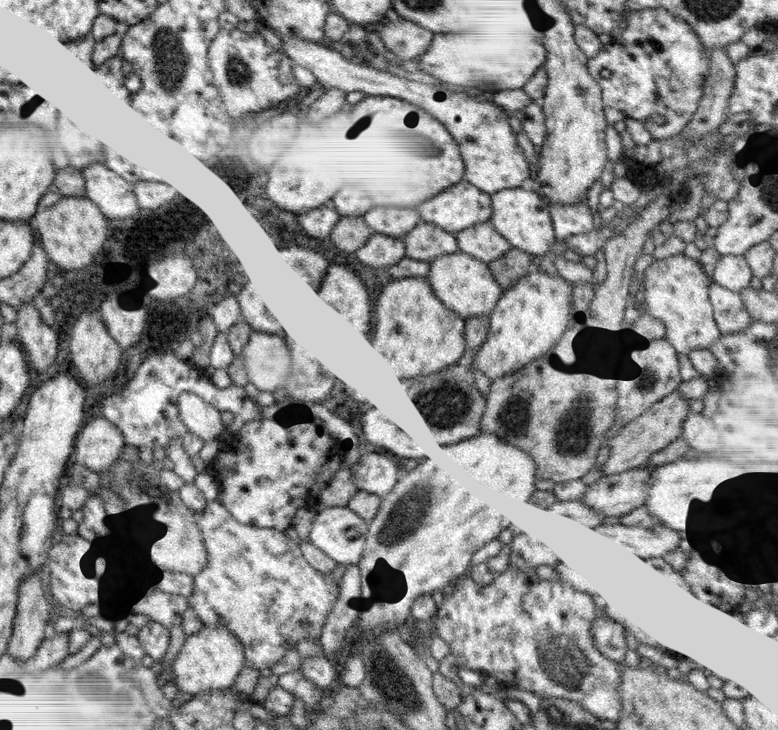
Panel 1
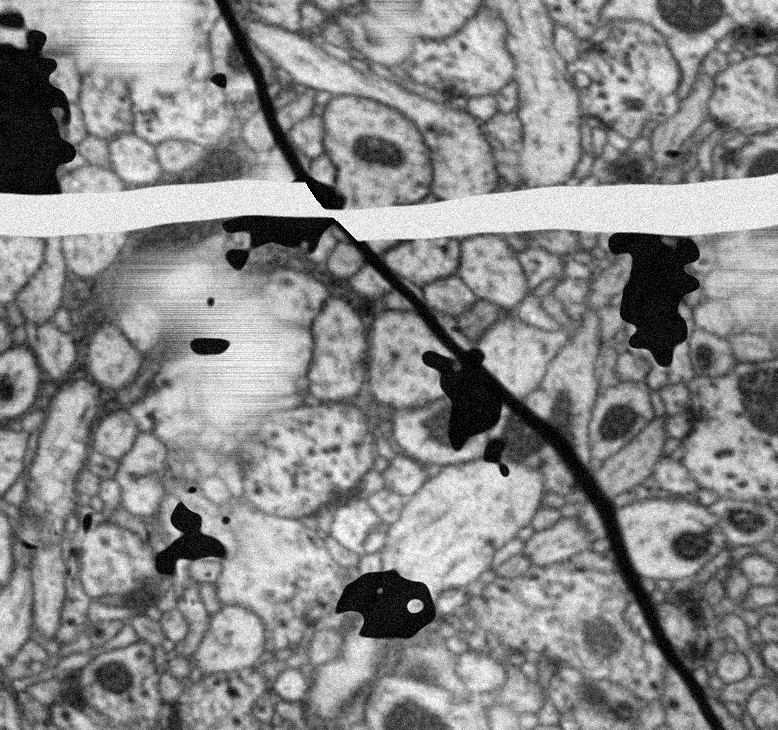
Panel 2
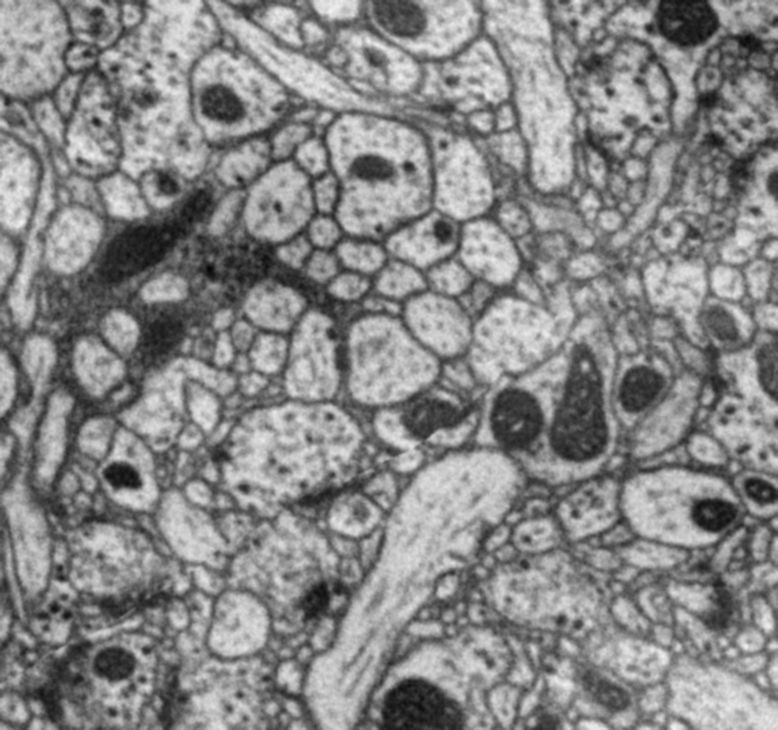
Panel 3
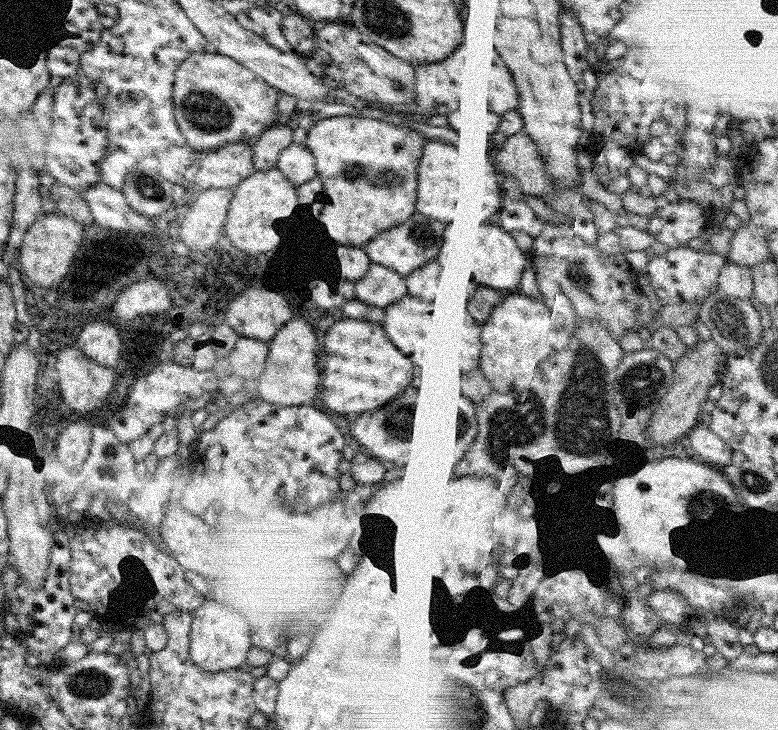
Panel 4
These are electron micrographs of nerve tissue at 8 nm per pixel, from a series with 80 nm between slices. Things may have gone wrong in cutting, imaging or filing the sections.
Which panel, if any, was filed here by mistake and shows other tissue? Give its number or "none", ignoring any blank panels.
none

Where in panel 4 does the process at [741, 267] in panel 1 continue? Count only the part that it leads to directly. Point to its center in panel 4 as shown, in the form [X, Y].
[736, 280]

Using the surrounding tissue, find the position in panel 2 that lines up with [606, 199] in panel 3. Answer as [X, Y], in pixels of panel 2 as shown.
[607, 178]

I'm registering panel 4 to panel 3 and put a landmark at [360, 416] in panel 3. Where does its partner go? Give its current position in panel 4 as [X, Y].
[335, 419]

